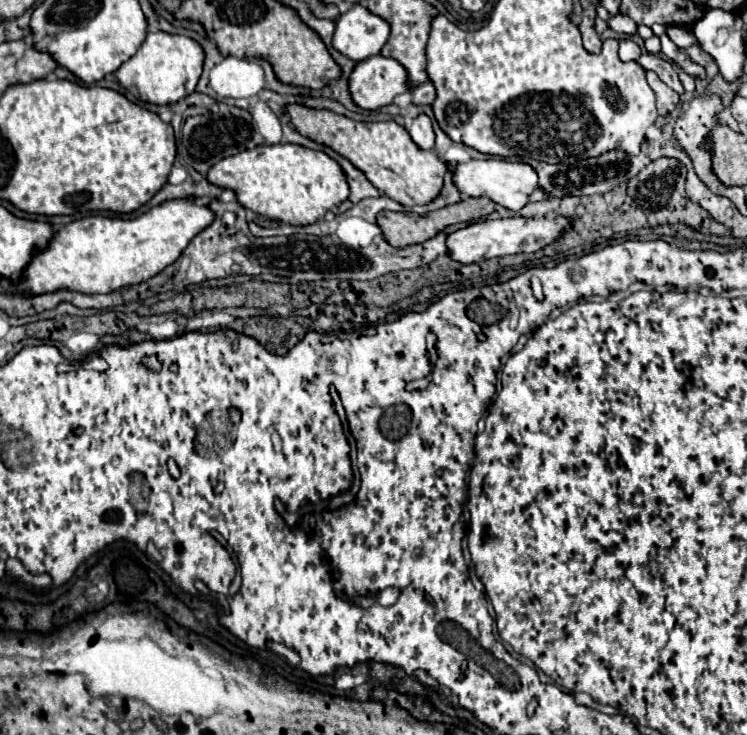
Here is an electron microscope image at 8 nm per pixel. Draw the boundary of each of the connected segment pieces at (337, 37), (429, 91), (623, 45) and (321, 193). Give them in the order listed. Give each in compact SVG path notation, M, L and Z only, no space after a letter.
M354 4L336 20L332 46L350 60L360 62L368 56L380 54L388 34L390 26L386 20L370 14L362 4Z
M430 80L412 90L412 104L432 104L434 98L436 98L436 92L434 92L434 86Z
M622 40L620 42L620 60L622 62L636 62L640 58L640 46L632 40Z
M296 144L256 146L228 156L210 168L206 178L218 188L232 190L246 210L292 226L314 224L328 210L342 204L350 192L342 168L330 156Z

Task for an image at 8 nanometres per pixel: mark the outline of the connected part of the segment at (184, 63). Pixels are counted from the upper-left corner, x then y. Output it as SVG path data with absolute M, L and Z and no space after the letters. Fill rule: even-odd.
M148 32L146 40L138 52L126 60L116 72L114 78L130 94L138 92L138 100L148 104L172 104L194 92L196 82L202 74L204 52L198 42L188 36L174 36L166 32Z

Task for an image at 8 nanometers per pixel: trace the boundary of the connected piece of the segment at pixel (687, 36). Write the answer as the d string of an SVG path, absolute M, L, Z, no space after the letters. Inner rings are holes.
M672 24L668 28L668 36L678 48L690 48L696 42L696 36L692 34L692 30L684 28L684 26L678 26L678 24Z

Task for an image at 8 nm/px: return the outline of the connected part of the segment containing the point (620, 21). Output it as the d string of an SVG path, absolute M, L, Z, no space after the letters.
M614 14L614 16L608 20L608 24L610 24L610 28L612 28L614 32L622 32L622 34L628 34L628 36L638 34L638 24L636 24L634 20L630 20L628 16L624 16L624 14Z

